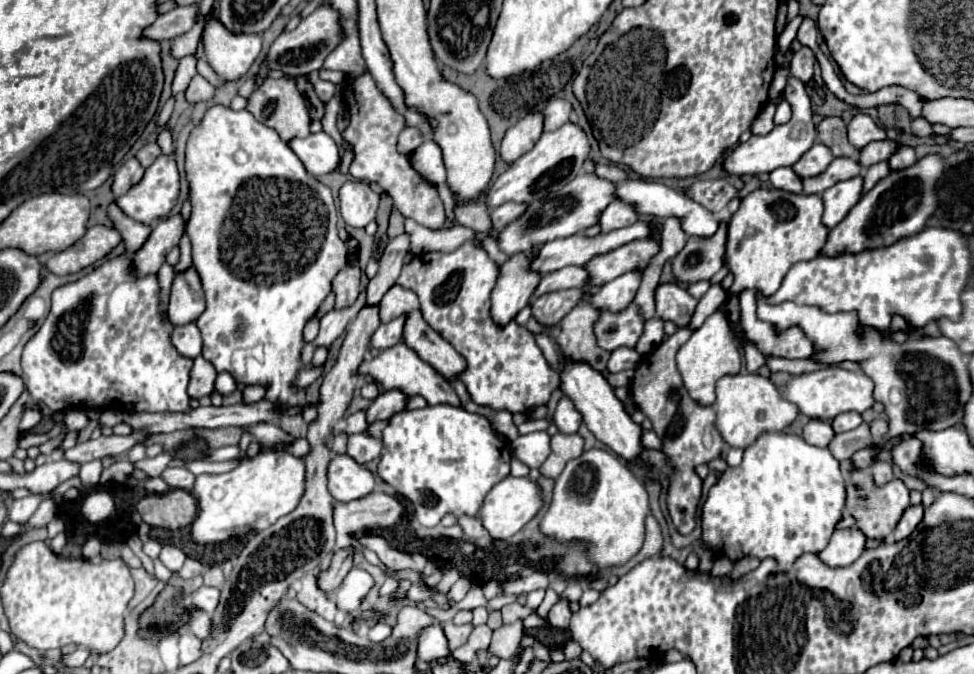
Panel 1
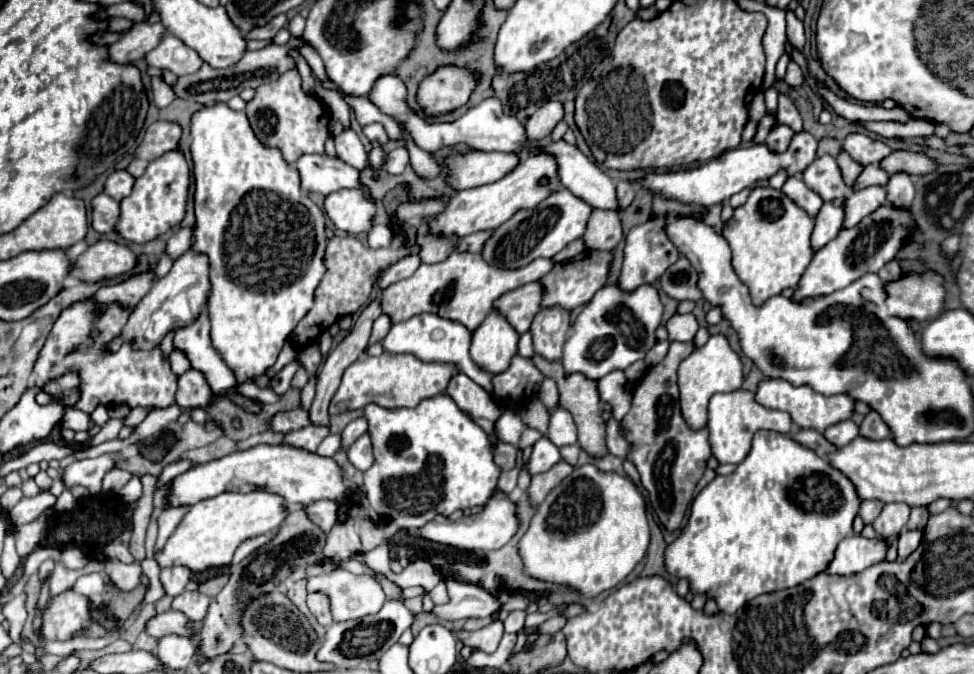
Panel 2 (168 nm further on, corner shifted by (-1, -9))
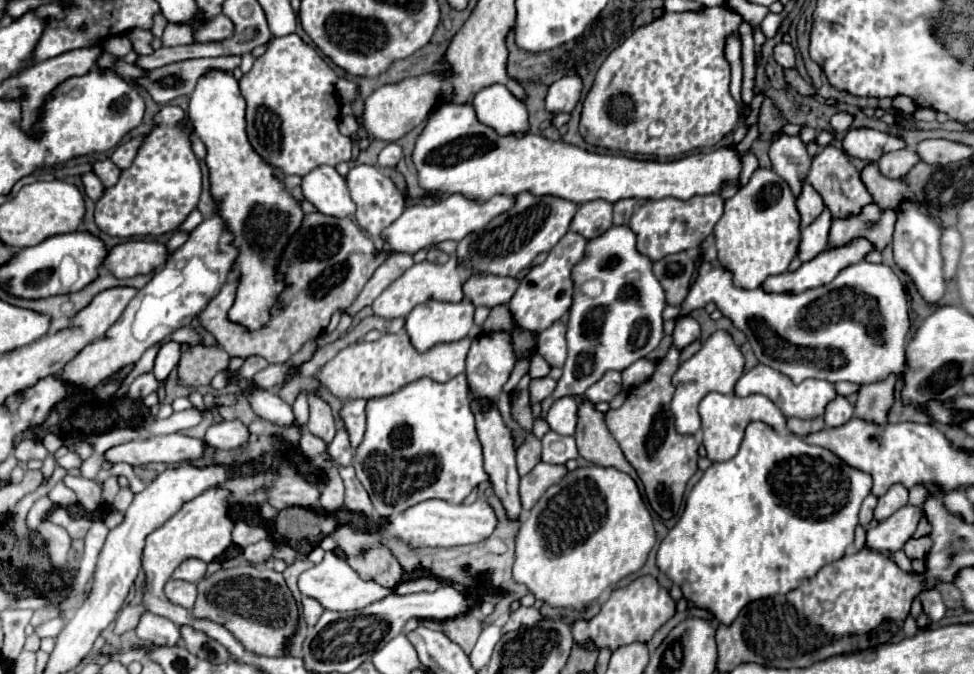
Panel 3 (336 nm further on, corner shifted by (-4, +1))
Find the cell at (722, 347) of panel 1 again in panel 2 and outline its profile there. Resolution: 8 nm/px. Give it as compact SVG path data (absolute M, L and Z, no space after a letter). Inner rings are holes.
M711 335L703 347L697 347L679 365L679 391L681 391L681 411L689 427L701 429L707 425L707 403L715 393L735 391L743 385L743 363L739 355L729 347L723 335Z

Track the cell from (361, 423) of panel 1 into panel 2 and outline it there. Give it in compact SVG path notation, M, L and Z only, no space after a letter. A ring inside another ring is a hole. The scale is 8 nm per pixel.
M331 433L331 435L327 435L327 437L321 441L317 453L319 453L319 455L325 455L325 457L333 457L333 453L335 453L337 449L341 449L341 435L339 435L339 433L335 433L335 435Z

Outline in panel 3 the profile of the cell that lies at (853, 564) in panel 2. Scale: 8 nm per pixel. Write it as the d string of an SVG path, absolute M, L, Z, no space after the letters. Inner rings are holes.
M904 505L894 515L884 519L878 527L866 531L866 547L882 553L894 553L914 535L918 521L924 517L922 507Z

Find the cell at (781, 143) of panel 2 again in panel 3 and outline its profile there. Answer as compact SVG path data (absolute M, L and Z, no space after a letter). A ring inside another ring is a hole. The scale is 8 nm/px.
M782 135L770 147L772 169L790 185L794 197L800 197L806 173L810 171L812 157L806 151L806 145L800 137Z

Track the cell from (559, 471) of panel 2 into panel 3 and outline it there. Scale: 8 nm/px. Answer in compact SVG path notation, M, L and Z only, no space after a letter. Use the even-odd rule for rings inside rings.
M538 463L528 475L520 477L520 501L522 509L530 511L536 501L546 493L550 485L556 485L566 475L564 465L550 465L550 463Z

